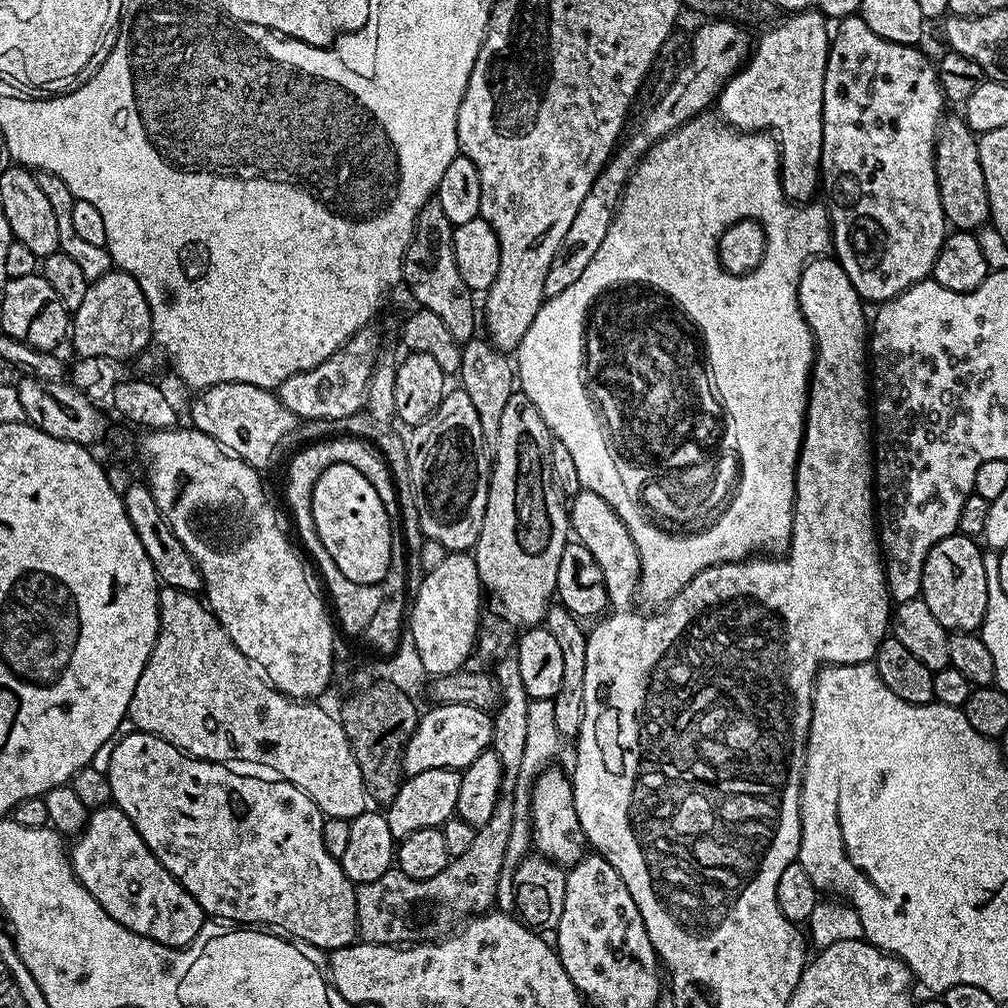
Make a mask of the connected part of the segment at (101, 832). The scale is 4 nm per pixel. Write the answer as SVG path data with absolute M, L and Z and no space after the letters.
M115 803L91 809L84 829L71 844L72 873L82 886L86 886L86 890L90 890L90 894L94 894L98 906L102 906L114 922L126 926L126 930L150 938L166 948L187 948L206 927L202 906L198 906L178 878L158 862L142 834L138 834L134 822L130 822Z

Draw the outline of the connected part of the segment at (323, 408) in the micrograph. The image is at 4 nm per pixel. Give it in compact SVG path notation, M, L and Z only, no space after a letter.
M375 327L358 330L326 362L317 368L294 374L278 387L282 406L293 412L300 420L346 418L364 408L364 395L381 355L380 336Z

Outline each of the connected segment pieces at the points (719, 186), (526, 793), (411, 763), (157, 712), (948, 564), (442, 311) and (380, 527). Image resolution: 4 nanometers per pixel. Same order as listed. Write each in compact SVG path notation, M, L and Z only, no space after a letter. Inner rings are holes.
M712 114L695 116L694 119L687 120L678 131L671 132L669 136L659 140L641 158L640 164L634 169L628 180L628 185L624 187L624 194L620 198L616 217L614 222L610 222L610 230L606 230L606 238L603 240L602 246L598 246L598 254L594 254L594 258L590 258L590 266L586 266L584 273L568 289L562 290L562 294L549 296L545 299L534 318L534 322L530 322L530 330L526 330L526 338L522 338L522 342L516 347L514 372L518 377L519 391L523 392L526 398L530 398L530 402L534 402L534 406L538 406L538 414L542 414L555 443L566 446L567 452L574 458L574 467L578 470L578 482L581 489L598 494L598 498L610 502L614 514L618 514L618 518L622 518L626 530L630 530L630 538L634 538L634 546L638 550L638 558L640 559L638 596L639 599L644 599L648 604L656 604L652 606L669 604L695 576L702 574L702 570L706 570L710 566L729 564L735 560L747 560L753 554L779 553L776 551L779 548L780 551L787 549L788 541L792 538L792 504L796 500L796 463L800 457L800 448L804 445L804 417L808 414L808 389L812 378L812 365L816 359L816 339L812 337L810 326L804 315L800 313L796 287L800 281L802 270L809 259L827 253L832 243L832 223L828 221L828 209L823 203L816 203L797 204L785 197L784 187L780 181L780 146L769 133L739 132ZM747 219L755 220L762 233L760 265L752 269L751 272L734 276L725 268L720 267L720 256L716 252L716 247L720 245L722 234L731 224L737 224L739 220ZM616 280L653 280L654 282L668 283L673 292L684 297L688 312L692 312L692 316L696 316L696 320L700 320L700 324L704 324L704 332L708 332L708 348L712 348L712 368L716 368L716 380L720 380L720 392L724 392L724 400L728 400L727 413L730 416L732 429L734 429L740 443L740 456L744 456L744 484L740 484L740 496L736 496L736 504L732 504L728 515L723 515L724 521L710 525L705 530L692 534L688 538L656 532L656 528L652 528L652 524L648 524L642 519L640 508L636 508L632 496L626 495L624 484L620 484L620 476L616 476L616 468L608 456L604 436L600 433L600 424L596 424L596 416L592 416L592 408L588 408L584 388L580 388L580 324L584 324L584 308L588 308L588 300L592 300L592 296L596 296L596 292L600 292L600 288L604 288L608 284L616 284Z
M538 699L529 701L526 716L526 741L525 753L522 754L519 776L512 789L514 800L514 820L511 822L508 842L506 844L506 856L502 860L502 868L499 871L498 886L496 887L497 909L508 915L516 912L516 895L514 894L513 878L517 866L524 860L531 849L531 792L535 779L549 767L551 760L560 748L562 733L555 725L554 704L552 700Z
M438 704L429 709L425 716L423 713L417 719L414 734L404 747L402 772L405 777L422 774L422 770L463 770L478 758L478 754L489 751L492 743L492 716L489 713L457 704Z
M160 588L160 629L156 635L150 658L142 670L142 678L138 678L138 686L134 686L134 698L130 698L130 706L128 707L127 719L131 720L139 731L154 734L158 738L170 742L181 752L186 752L198 760L215 760L217 762L241 760L244 764L261 764L262 767L269 768L272 771L269 773L288 781L296 788L301 788L319 806L325 817L333 816L350 822L355 816L369 811L370 808L366 786L362 782L362 770L358 770L358 762L354 758L352 747L342 730L339 719L333 713L331 716L326 709L319 708L318 705L319 703L316 702L293 699L285 692L280 692L279 689L273 687L266 679L263 671L251 660L248 660L246 654L242 654L242 650L238 650L238 646L230 640L230 634L221 626L218 618L212 613L212 609L199 595L174 590L173 588Z
M959 534L934 542L924 559L919 599L930 606L930 614L949 633L976 632L986 618L986 566L981 545L973 537Z
M435 198L428 200L426 206L416 219L414 234L410 238L410 246L404 255L403 283L408 283L412 296L419 307L434 310L438 318L442 318L446 330L455 340L467 342L477 335L478 308L472 305L474 293L462 282L462 274L458 274L458 262L454 258L453 224L446 214L442 214L442 206Z
M349 464L324 468L318 482L314 482L312 517L322 546L326 546L327 553L334 558L334 566L338 566L350 582L383 585L390 570L394 520L379 498L378 490L366 480L363 472Z

